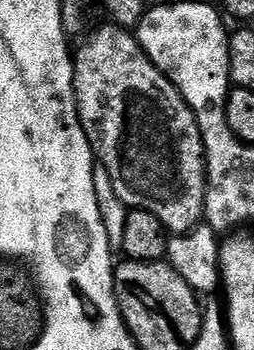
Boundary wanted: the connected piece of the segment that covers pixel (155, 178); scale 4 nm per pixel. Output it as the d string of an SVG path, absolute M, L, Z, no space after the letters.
M106 25L102 27L79 51L73 56L74 60L74 98L78 101L78 119L82 123L84 133L88 137L90 147L94 151L95 160L104 170L110 174L108 186L113 191L115 197L127 209L137 209L152 213L162 222L163 227L171 236L186 235L193 231L195 227L203 222L206 210L206 188L208 180L206 178L206 152L202 149L202 134L198 129L198 122L191 111L190 106L182 99L182 95L175 89L174 84L164 74L161 69L155 66L142 51L137 38L127 28L121 25Z

